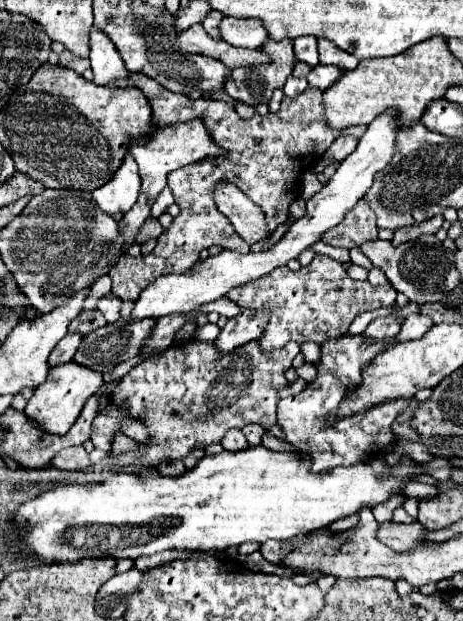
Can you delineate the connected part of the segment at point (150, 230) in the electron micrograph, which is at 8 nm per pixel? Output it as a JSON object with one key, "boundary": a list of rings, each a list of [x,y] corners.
{"boundary":[[[149,217],[143,225],[141,225],[141,229],[139,229],[139,233],[137,233],[137,239],[135,239],[135,243],[145,243],[149,237],[159,237],[163,233],[163,227],[161,227],[161,223],[155,219],[155,217]]]}

